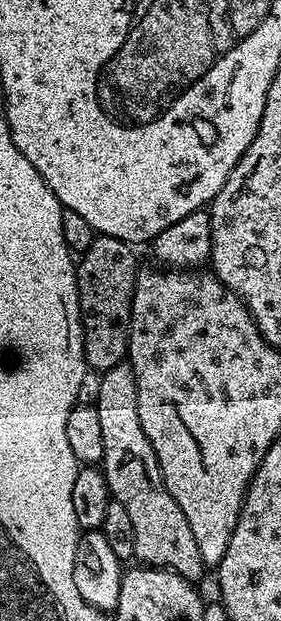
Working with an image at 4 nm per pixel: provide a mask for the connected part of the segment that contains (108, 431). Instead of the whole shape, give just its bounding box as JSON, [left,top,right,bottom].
[93,365,205,583]

